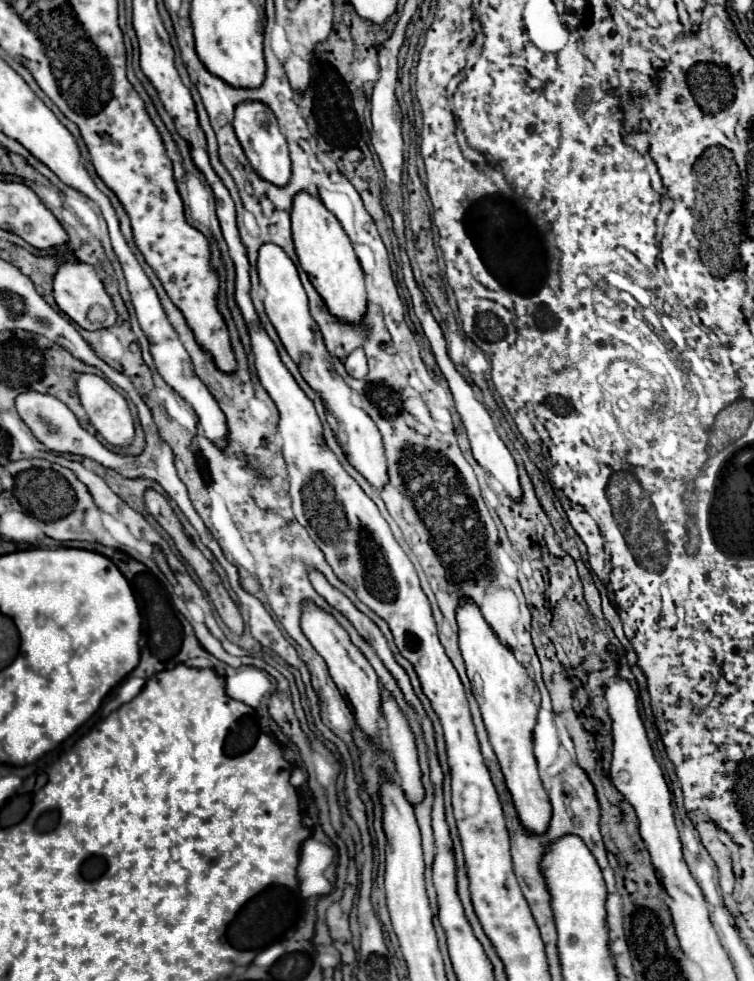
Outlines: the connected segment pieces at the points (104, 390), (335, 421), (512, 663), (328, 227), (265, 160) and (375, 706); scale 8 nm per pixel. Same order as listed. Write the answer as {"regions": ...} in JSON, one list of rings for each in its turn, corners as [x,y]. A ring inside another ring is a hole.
{"regions":[[[[74,373],[74,381],[76,381],[76,391],[80,395],[80,403],[86,409],[86,415],[90,423],[96,427],[96,431],[112,445],[118,447],[128,445],[134,439],[134,421],[126,399],[104,377],[92,373]]],[[[264,243],[258,251],[256,267],[258,267],[260,285],[266,291],[266,295],[264,295],[266,315],[272,321],[272,325],[276,327],[280,341],[286,347],[288,355],[294,359],[294,363],[298,363],[300,373],[306,379],[306,383],[312,389],[322,393],[322,401],[326,407],[326,419],[336,435],[336,441],[340,443],[342,451],[346,453],[346,457],[354,469],[358,469],[376,489],[384,487],[388,481],[388,467],[386,467],[380,431],[374,425],[374,421],[368,417],[368,413],[364,413],[364,409],[360,409],[358,405],[352,403],[352,389],[334,371],[330,353],[326,351],[324,341],[320,337],[320,329],[310,315],[308,297],[306,297],[306,291],[300,283],[296,265],[284,253],[284,249],[280,249],[274,243]]],[[[470,597],[460,599],[460,605],[456,609],[456,621],[458,643],[466,663],[468,679],[472,683],[472,693],[480,705],[490,743],[500,761],[518,817],[526,831],[544,833],[552,815],[552,805],[548,793],[542,787],[536,757],[532,753],[532,729],[540,707],[538,685],[528,675],[524,665],[516,661],[514,653],[500,641],[500,637],[496,637],[496,633],[484,621],[478,605]]],[[[300,191],[292,201],[292,239],[300,267],[308,273],[310,283],[322,295],[330,313],[342,323],[360,323],[366,313],[366,289],[364,289],[364,271],[358,263],[354,247],[344,233],[342,225],[326,205],[310,195]]],[[[244,101],[240,105],[236,105],[236,113],[234,113],[234,131],[238,135],[238,141],[248,157],[248,161],[252,163],[254,171],[274,183],[274,185],[286,185],[290,179],[290,157],[288,157],[288,143],[286,137],[282,135],[282,131],[278,129],[278,121],[276,115],[272,113],[272,109],[260,101]]],[[[304,601],[302,603],[302,617],[300,617],[300,627],[308,641],[314,645],[314,649],[324,657],[328,663],[330,675],[334,683],[338,685],[340,693],[346,697],[350,703],[354,717],[360,725],[360,729],[374,741],[380,743],[380,729],[378,729],[378,717],[380,717],[380,681],[364,653],[350,641],[350,635],[346,629],[336,621],[334,615],[326,613],[320,609],[314,601]]]]}

